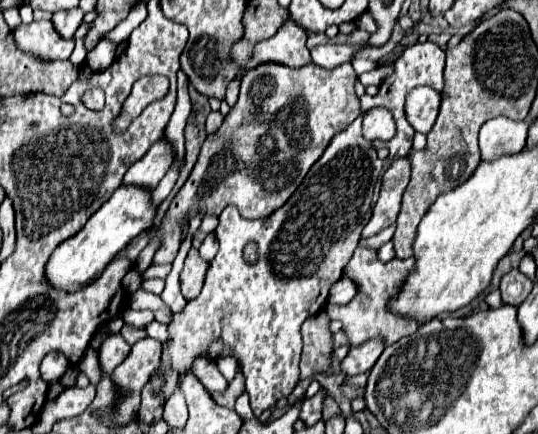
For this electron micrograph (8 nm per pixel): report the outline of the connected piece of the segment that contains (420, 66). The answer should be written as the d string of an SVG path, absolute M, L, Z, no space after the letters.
M425 41L425 43L415 43L415 45L411 45L411 47L407 47L403 53L401 53L401 57L395 61L395 73L391 75L391 77L387 77L381 85L379 85L379 93L375 95L375 97L371 97L371 95L363 95L361 99L359 99L359 103L361 103L361 109L365 111L365 109L371 109L371 107L377 107L377 105L381 105L381 107L385 107L385 109L389 109L389 111L395 111L395 123L397 123L397 133L395 133L395 137L391 139L391 141L385 141L385 147L389 147L391 149L391 155L389 157L397 157L397 155L409 155L409 151L411 151L411 143L413 143L413 133L415 133L415 129L409 125L409 121L407 121L407 129L405 129L405 97L407 97L407 93L411 91L411 89L415 89L415 87L419 87L419 85L427 85L427 87L433 87L435 91L441 91L441 87L443 87L443 67L445 67L445 51L441 51L441 47L439 45L435 45L435 43L431 43L431 41Z

